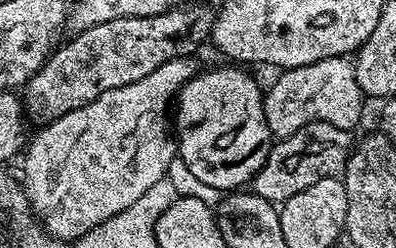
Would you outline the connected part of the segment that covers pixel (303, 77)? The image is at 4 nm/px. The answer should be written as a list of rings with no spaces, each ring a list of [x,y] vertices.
[[[347,58],[323,59],[314,61],[310,65],[301,67],[289,67],[272,83],[272,88],[267,88],[264,97],[264,112],[266,113],[266,125],[272,131],[277,140],[288,138],[298,129],[302,129],[311,123],[332,123],[336,127],[352,129],[359,121],[360,115],[365,114],[364,102],[366,96],[358,85],[356,68]]]

